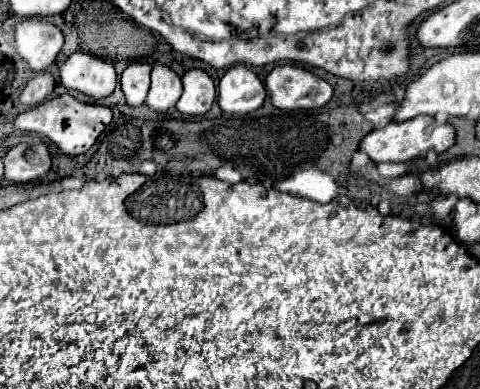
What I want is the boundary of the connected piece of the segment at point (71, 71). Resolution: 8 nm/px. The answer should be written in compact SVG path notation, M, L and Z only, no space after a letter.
M75 51L59 67L59 81L67 89L89 95L91 101L99 101L115 89L117 73L111 63L91 53Z

